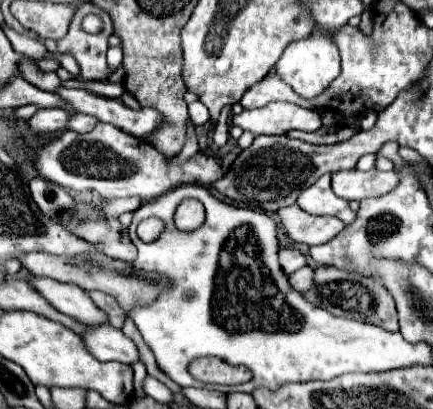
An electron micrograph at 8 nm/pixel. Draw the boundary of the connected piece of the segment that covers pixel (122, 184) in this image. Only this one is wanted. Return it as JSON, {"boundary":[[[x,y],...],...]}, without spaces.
{"boundary":[[[99,121],[89,133],[65,131],[59,139],[37,149],[35,169],[41,177],[73,191],[95,191],[103,199],[139,197],[141,203],[157,199],[181,185],[197,183],[209,187],[225,175],[221,163],[201,151],[191,155],[185,163],[173,163],[173,159],[175,157],[161,155],[151,143]]]}

